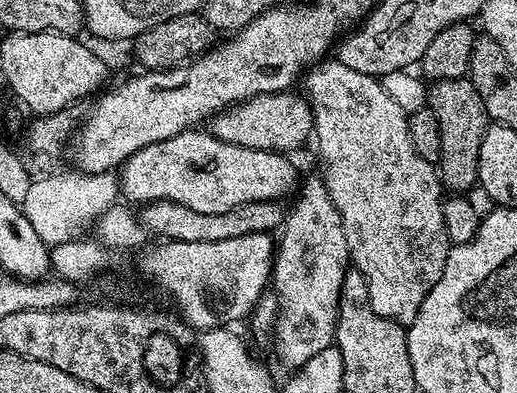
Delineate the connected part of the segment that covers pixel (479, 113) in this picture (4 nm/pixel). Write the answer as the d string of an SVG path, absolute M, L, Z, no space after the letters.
M467 77L439 79L428 88L427 106L439 121L439 178L444 190L449 193L467 193L472 187L478 186L479 145L483 145L485 130L491 125L489 114L485 112L483 105L483 97L479 97L479 89Z

